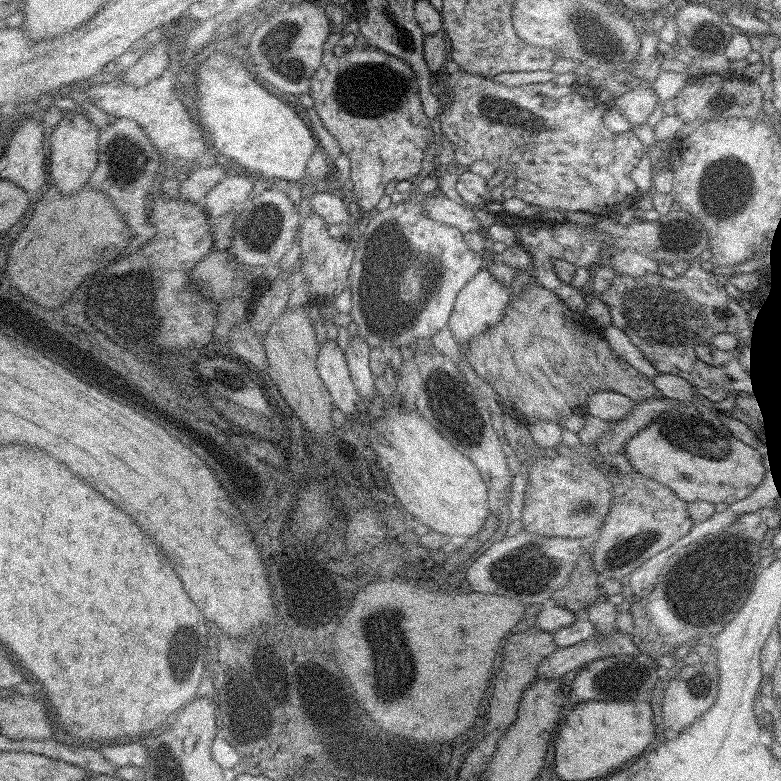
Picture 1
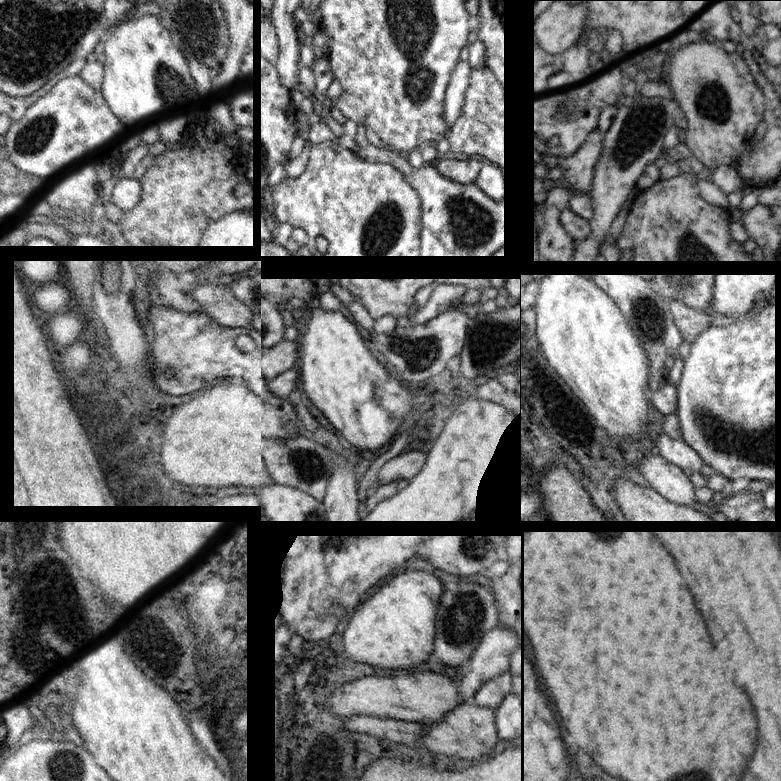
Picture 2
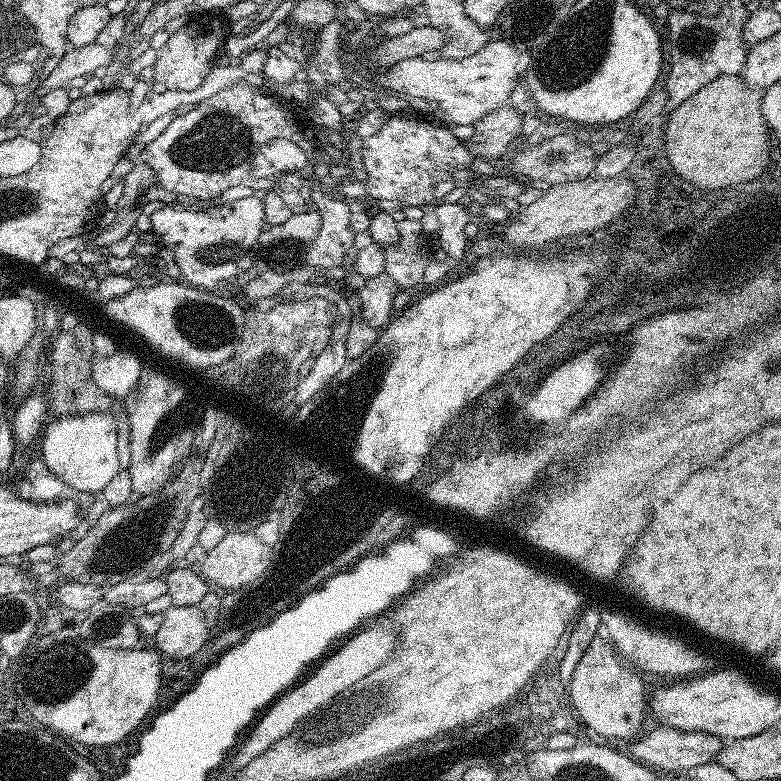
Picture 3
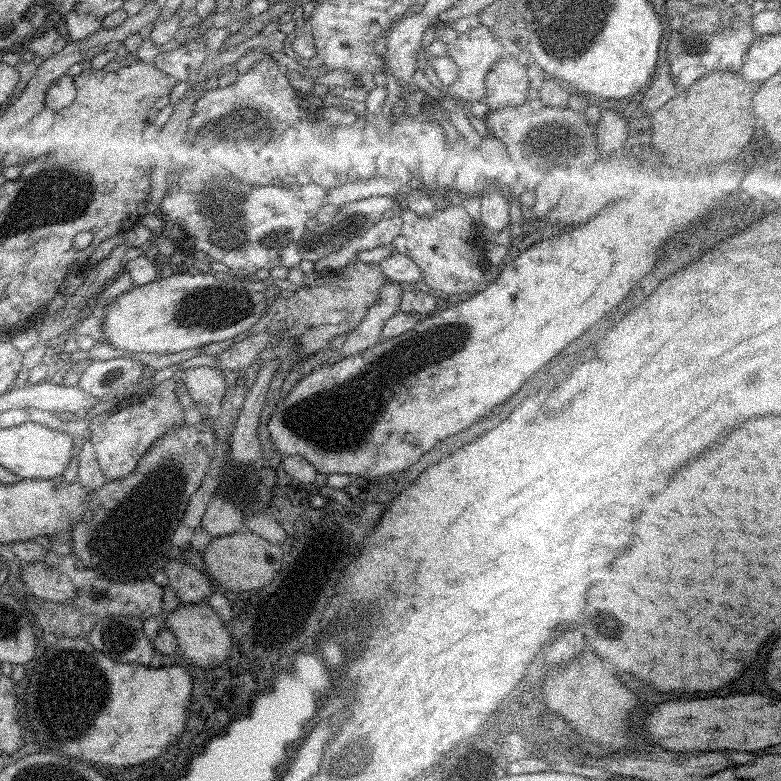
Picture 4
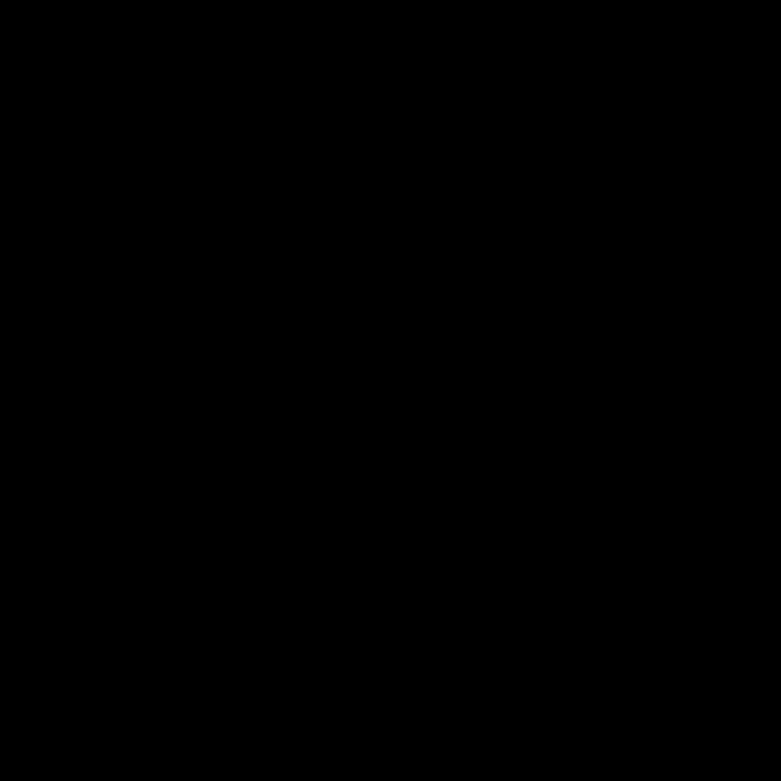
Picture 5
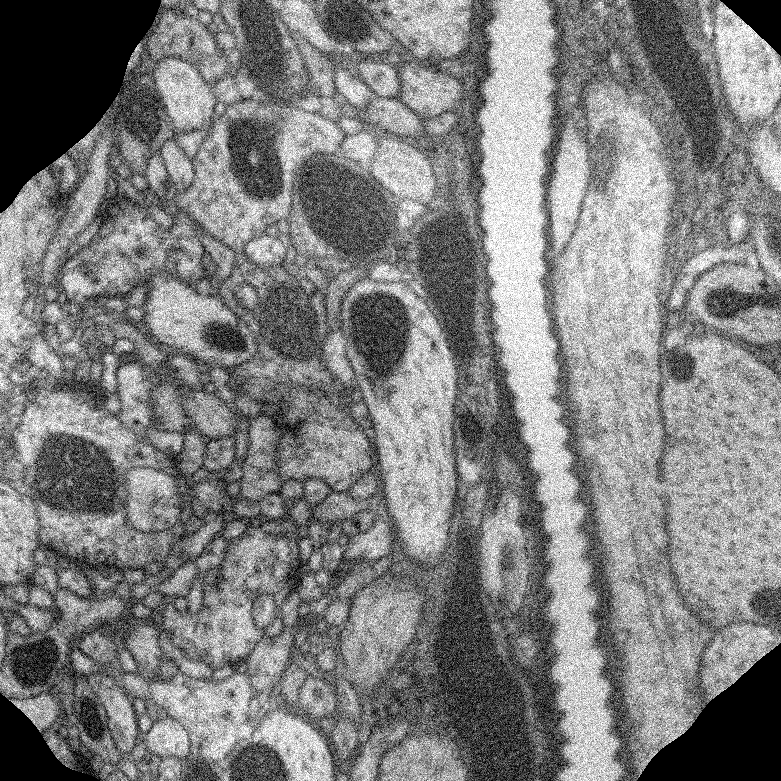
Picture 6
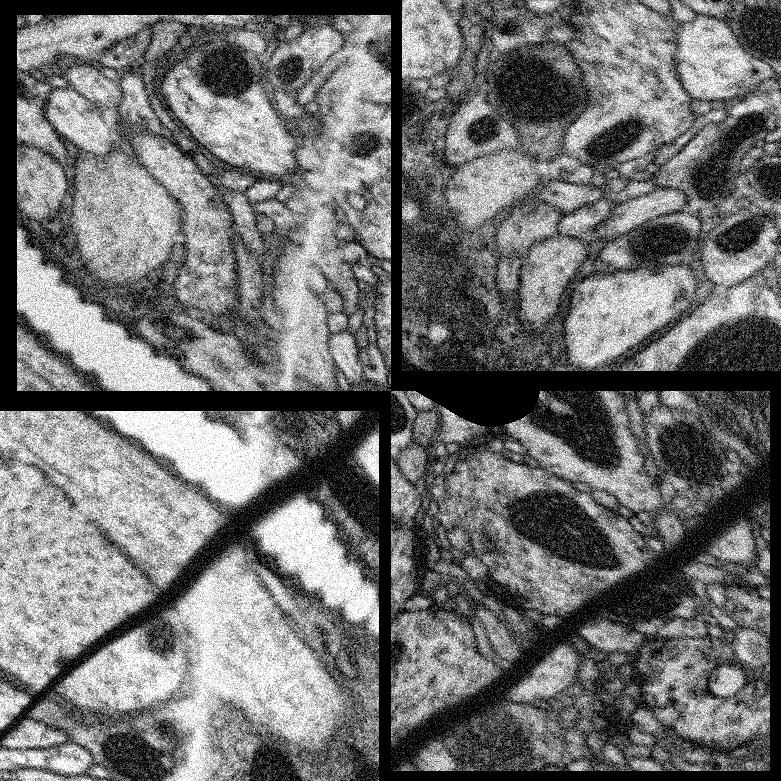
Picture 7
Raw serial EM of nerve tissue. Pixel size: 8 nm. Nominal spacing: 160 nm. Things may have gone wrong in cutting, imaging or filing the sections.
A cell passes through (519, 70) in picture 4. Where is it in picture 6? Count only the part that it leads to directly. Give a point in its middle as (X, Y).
(267, 662)

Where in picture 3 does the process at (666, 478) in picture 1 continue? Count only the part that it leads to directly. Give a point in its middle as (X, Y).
(89, 456)

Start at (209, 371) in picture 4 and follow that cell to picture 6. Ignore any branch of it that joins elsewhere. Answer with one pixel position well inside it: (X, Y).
(267, 250)

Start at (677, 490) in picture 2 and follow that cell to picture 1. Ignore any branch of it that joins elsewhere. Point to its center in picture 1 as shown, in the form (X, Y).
(331, 364)

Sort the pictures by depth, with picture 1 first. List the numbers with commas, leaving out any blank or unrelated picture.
1, 2, 7, 6, 3, 4

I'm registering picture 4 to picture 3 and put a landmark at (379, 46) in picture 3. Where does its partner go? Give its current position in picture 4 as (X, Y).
(402, 18)

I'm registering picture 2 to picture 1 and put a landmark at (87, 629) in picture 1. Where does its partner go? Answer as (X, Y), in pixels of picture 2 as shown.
(587, 631)

